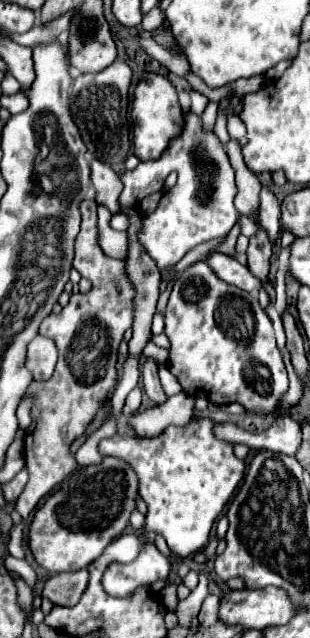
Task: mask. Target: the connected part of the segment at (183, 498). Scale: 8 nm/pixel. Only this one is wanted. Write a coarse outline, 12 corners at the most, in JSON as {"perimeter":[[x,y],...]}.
{"perimeter":[[216,421],[114,435],[146,531],[188,559],[210,537],[246,463]]}

